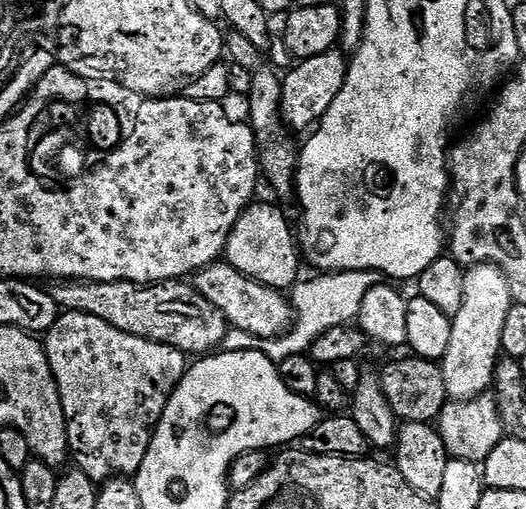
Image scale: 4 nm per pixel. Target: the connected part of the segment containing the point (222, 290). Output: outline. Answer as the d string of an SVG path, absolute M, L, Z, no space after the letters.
M227 260L212 262L196 271L194 285L197 292L206 296L206 300L210 300L210 304L222 312L231 329L241 330L255 338L279 338L292 329L294 315L291 301L281 291L250 280Z

